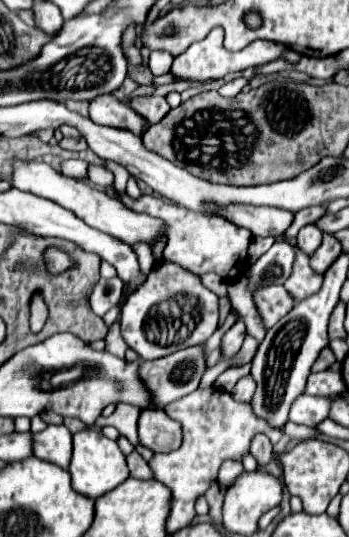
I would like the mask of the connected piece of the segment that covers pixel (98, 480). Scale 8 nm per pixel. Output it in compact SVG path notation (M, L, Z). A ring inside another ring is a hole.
M86 428L86 430L80 430L74 434L70 474L72 474L72 488L92 500L114 490L116 486L120 486L124 480L130 478L130 470L126 466L126 456L118 448L118 444L114 440L106 438L96 428Z

